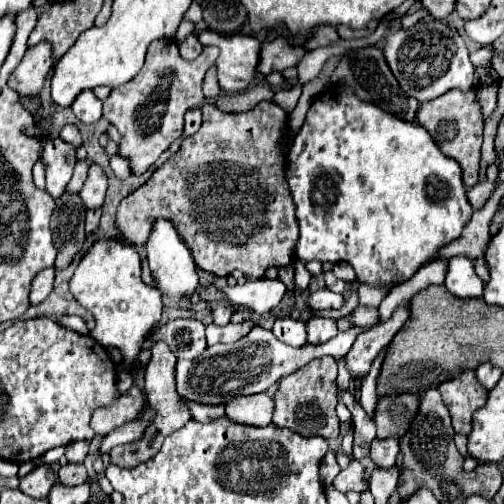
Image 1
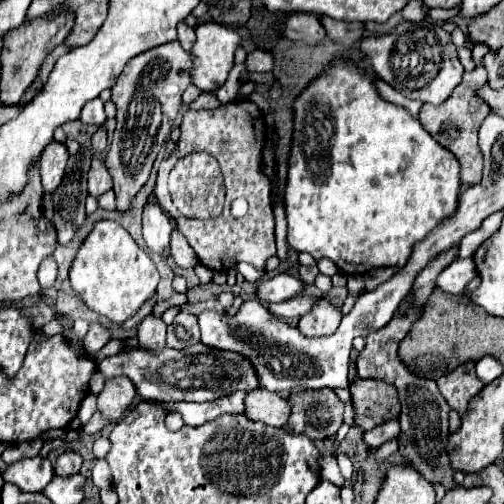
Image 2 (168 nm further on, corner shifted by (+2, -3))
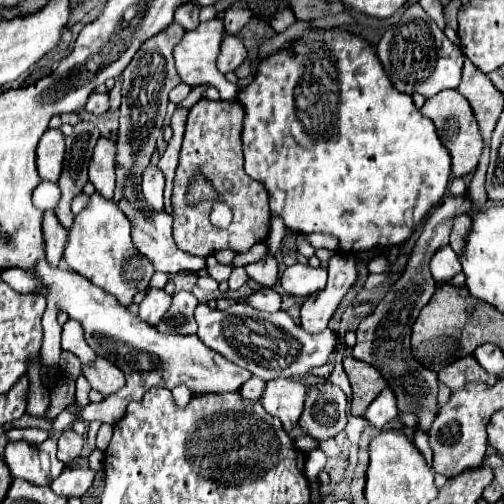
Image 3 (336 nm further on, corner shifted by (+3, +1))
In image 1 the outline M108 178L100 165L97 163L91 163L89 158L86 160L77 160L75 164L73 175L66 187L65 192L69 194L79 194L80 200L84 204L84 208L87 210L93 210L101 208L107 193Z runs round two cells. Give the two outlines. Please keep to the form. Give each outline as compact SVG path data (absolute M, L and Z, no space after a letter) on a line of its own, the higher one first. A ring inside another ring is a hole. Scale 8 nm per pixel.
M86 158L86 160L77 160L73 175L70 178L65 192L69 192L69 194L79 194L84 186L84 182L86 182L89 165L91 165L89 158Z
M91 163L84 182L84 186L79 192L80 200L87 210L101 208L107 193L108 178L100 165Z

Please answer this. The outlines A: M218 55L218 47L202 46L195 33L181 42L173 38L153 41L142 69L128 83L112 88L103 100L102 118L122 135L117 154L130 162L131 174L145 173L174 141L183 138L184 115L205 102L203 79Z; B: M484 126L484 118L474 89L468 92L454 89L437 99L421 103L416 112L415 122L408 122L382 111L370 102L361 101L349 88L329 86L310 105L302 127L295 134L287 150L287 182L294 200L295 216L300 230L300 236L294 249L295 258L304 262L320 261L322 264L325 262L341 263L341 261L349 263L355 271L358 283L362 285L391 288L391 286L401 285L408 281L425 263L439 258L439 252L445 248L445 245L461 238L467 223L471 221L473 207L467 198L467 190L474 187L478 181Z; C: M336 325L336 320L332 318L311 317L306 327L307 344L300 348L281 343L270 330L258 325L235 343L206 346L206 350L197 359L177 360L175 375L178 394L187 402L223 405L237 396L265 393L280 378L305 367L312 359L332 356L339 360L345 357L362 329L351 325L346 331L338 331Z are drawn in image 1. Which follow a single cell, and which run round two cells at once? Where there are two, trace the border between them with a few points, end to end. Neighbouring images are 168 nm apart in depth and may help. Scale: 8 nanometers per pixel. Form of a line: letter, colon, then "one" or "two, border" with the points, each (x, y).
A: two, border (177, 42), (179, 54), (190, 61), (201, 53), (203, 46)
B: two, border (414, 123), (419, 124), (428, 133), (433, 142), (459, 164), (462, 181), (467, 189)
C: two, border (339, 332), (327, 341), (317, 344), (307, 343)

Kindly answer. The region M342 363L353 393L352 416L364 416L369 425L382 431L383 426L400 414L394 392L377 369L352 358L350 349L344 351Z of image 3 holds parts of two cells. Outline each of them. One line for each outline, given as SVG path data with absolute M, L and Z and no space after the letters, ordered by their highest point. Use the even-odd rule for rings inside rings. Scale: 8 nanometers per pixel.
M344 351L343 368L349 377L353 399L351 400L352 416L363 417L367 408L375 401L383 389L387 389L387 381L377 369L367 363L352 358L352 351Z
M390 387L383 389L375 401L365 411L364 418L368 424L382 431L383 426L400 414L396 406L396 398Z

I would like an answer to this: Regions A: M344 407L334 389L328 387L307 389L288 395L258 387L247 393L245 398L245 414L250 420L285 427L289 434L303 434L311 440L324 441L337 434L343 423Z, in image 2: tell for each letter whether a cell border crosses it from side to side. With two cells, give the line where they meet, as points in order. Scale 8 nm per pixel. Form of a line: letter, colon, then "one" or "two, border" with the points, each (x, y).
A: two, border (288, 395), (290, 412), (286, 427)

